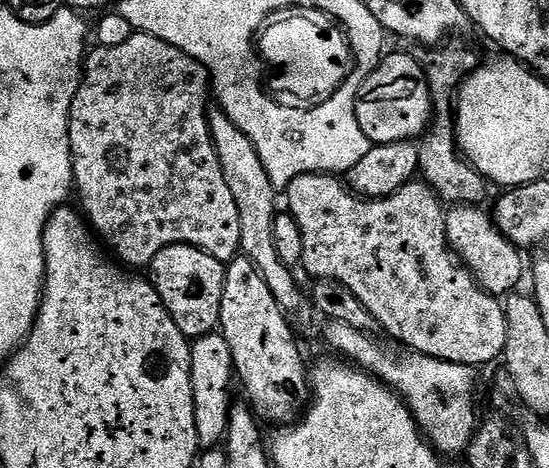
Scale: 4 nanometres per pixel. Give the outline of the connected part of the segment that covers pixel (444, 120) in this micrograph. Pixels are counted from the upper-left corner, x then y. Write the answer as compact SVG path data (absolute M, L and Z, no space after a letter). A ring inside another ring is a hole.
M461 48L428 49L423 56L426 66L427 86L430 88L433 121L422 135L419 147L419 174L422 181L433 188L433 192L448 207L478 206L486 203L489 183L481 171L476 170L460 153L457 137L455 111L457 95L466 77L478 66L479 59L469 50Z

